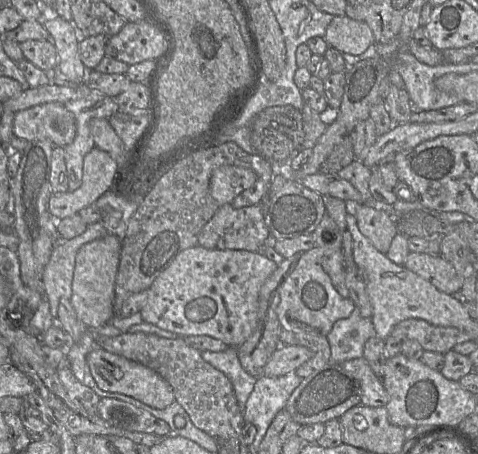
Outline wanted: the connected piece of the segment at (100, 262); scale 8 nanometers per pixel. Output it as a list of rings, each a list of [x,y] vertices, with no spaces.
[[[107,235],[83,245],[76,255],[70,300],[78,318],[89,329],[100,328],[114,317],[115,283],[121,249],[122,240],[115,235]]]

